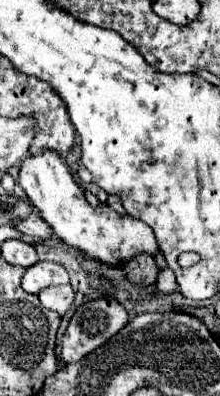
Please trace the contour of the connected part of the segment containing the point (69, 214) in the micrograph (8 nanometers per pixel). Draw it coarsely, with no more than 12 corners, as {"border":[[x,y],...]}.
{"border":[[55,152],[19,184],[69,248],[107,266],[159,252],[153,230],[93,208]]}

